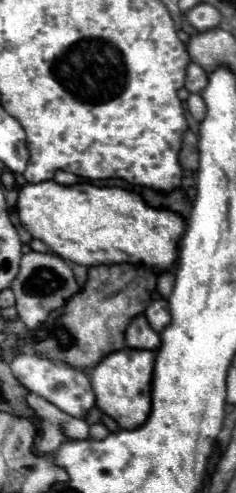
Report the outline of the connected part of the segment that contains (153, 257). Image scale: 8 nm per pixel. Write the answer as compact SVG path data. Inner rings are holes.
M54 180L18 188L16 202L20 224L42 240L54 254L80 266L98 264L144 264L156 272L170 270L178 258L178 240L186 222L170 210L150 208L138 194L114 186L92 186L88 182L62 186Z

